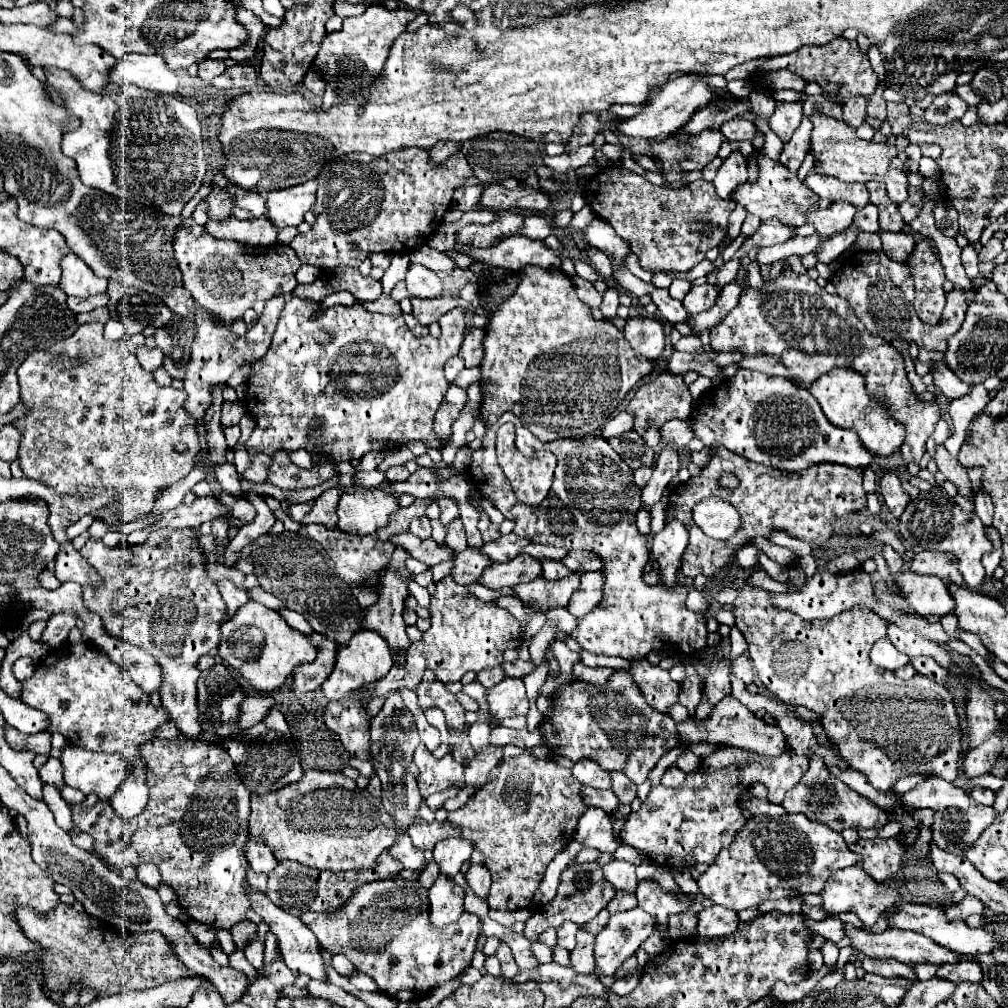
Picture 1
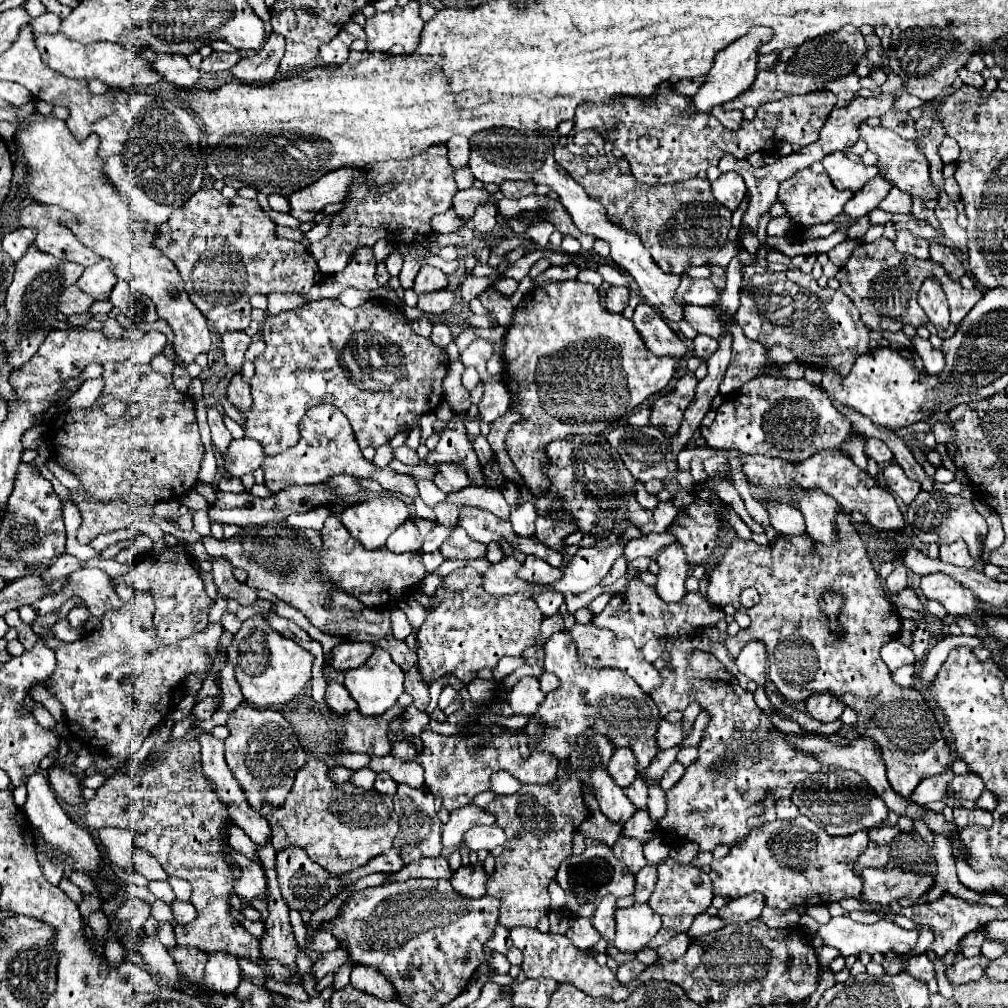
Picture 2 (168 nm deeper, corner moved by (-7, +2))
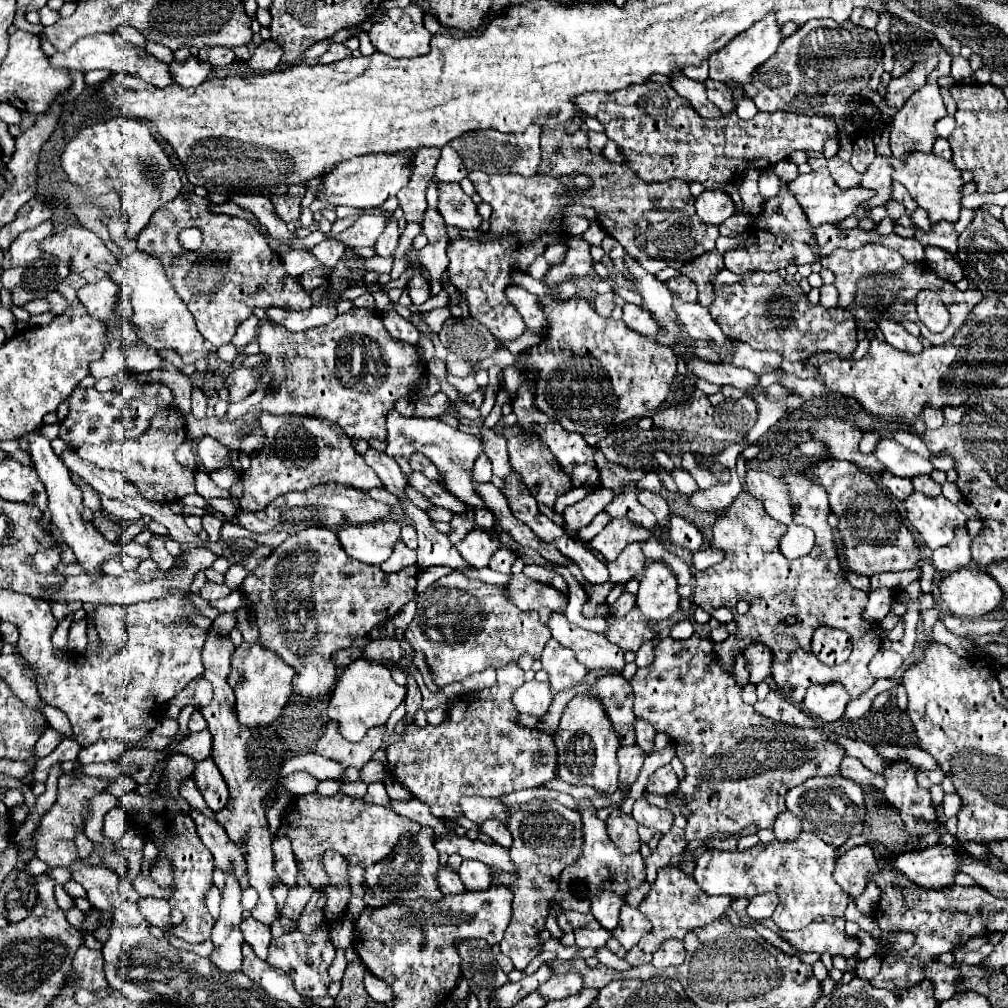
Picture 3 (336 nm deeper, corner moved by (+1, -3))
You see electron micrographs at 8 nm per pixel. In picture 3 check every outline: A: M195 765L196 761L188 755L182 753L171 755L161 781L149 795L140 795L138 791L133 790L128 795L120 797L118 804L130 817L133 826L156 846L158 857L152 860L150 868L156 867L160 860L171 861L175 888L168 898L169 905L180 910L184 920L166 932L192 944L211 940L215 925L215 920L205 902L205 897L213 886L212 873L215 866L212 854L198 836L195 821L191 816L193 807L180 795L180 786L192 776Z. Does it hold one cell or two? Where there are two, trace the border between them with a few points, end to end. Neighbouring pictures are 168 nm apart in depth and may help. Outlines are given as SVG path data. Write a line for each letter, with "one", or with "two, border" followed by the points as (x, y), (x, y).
A: one

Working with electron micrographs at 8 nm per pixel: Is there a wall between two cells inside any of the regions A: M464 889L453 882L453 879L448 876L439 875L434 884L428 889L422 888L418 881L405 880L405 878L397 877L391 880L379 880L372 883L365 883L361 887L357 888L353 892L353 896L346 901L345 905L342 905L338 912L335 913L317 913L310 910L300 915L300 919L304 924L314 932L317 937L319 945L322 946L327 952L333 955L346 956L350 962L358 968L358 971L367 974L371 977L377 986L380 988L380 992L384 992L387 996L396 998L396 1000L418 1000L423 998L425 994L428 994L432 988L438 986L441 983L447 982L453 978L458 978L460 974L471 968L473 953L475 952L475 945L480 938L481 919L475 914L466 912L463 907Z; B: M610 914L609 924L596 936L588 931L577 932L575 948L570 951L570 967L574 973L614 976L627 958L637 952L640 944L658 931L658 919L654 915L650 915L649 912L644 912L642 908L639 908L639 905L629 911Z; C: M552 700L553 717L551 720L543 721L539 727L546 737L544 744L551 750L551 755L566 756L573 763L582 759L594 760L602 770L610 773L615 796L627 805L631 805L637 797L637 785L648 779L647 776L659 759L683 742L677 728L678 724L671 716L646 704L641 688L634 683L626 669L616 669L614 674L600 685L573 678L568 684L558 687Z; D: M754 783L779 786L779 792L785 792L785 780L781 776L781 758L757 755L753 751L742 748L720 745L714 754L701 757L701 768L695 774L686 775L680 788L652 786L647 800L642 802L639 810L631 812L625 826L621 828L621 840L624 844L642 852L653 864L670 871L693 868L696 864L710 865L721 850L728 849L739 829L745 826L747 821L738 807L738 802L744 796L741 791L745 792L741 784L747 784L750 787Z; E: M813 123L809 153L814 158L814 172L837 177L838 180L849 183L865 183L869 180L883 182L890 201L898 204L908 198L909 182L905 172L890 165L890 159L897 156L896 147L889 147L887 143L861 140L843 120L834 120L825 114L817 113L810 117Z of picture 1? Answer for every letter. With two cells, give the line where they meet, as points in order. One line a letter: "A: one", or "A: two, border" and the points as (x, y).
A: two, border (428, 889), (428, 922), (433, 927), (444, 927), (449, 923), (455, 922), (465, 912)
B: two, border (596, 936), (592, 949), (594, 972)
C: two, border (610, 773), (624, 774), (636, 785)
D: one
E: one

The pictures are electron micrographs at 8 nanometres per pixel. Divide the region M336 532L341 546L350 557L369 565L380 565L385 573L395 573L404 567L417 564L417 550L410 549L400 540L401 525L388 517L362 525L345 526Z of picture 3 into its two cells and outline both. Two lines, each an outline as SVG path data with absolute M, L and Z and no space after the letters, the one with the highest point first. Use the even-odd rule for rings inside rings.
M387 517L362 525L345 526L336 532L350 557L369 565L381 565L390 558L394 544L400 540L401 525Z
M399 540L394 544L390 558L384 561L380 567L385 573L395 573L414 564L417 564L417 550L410 549Z

